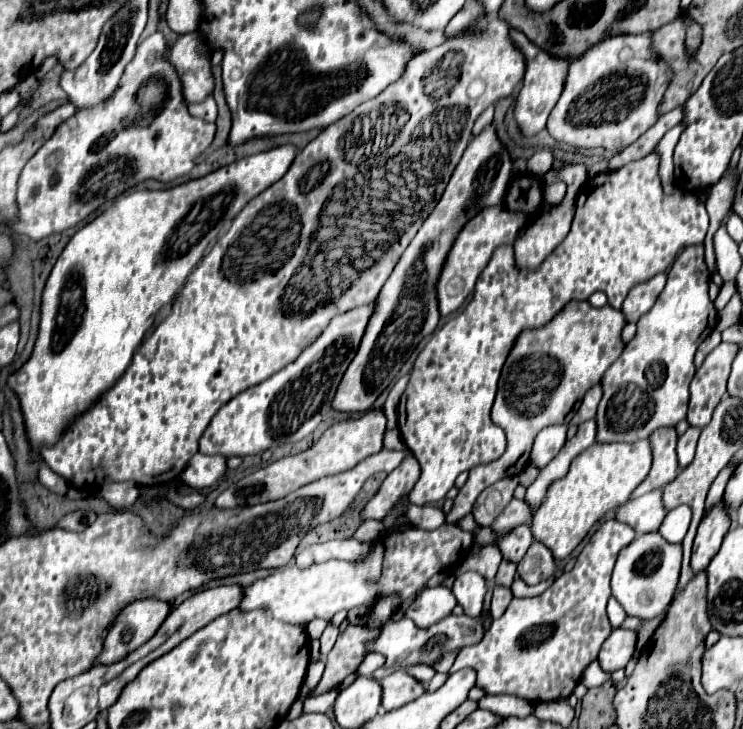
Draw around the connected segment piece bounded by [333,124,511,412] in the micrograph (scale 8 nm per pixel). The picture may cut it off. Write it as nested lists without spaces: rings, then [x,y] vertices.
[[[493,124],[487,126],[477,138],[467,146],[461,162],[457,164],[439,204],[431,216],[423,222],[401,260],[397,262],[393,274],[381,288],[375,310],[367,322],[367,330],[361,338],[359,350],[349,364],[337,394],[333,398],[333,408],[341,412],[365,412],[373,406],[377,396],[395,380],[403,366],[403,358],[411,356],[419,340],[425,340],[433,334],[439,324],[439,300],[437,300],[437,282],[439,270],[459,236],[459,230],[487,206],[499,206],[507,194],[511,182],[511,158],[507,150],[495,136]]]

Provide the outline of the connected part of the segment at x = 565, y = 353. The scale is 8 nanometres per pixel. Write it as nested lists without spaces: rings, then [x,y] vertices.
[[[659,273],[650,280],[635,286],[625,302],[623,314],[619,314],[609,304],[603,308],[591,308],[589,302],[567,302],[563,310],[547,322],[547,326],[535,330],[523,330],[503,364],[497,398],[491,410],[491,418],[507,434],[507,450],[501,458],[481,464],[469,470],[465,486],[457,494],[457,514],[465,516],[471,512],[477,496],[497,480],[519,474],[531,452],[531,444],[537,432],[549,424],[563,424],[573,418],[585,392],[595,386],[605,370],[619,358],[623,350],[621,328],[627,322],[637,322],[643,312],[647,312],[657,296],[665,288],[666,273]]]

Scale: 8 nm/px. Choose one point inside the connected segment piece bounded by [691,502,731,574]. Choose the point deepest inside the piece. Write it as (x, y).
(714, 526)

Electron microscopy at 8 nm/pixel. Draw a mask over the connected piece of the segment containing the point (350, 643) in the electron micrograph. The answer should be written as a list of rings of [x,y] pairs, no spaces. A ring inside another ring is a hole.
[[[351,624],[343,634],[339,634],[333,650],[327,656],[325,674],[323,674],[319,686],[311,694],[307,694],[307,698],[333,690],[349,674],[353,674],[357,670],[357,666],[361,664],[363,656],[367,654],[365,640],[375,640],[379,636],[379,630],[381,628],[363,628],[363,626]]]

